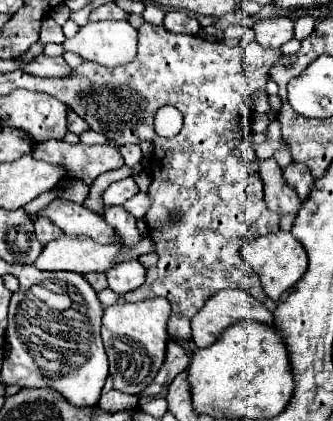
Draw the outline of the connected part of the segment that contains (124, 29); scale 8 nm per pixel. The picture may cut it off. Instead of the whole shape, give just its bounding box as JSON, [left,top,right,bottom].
[61,21,137,67]

